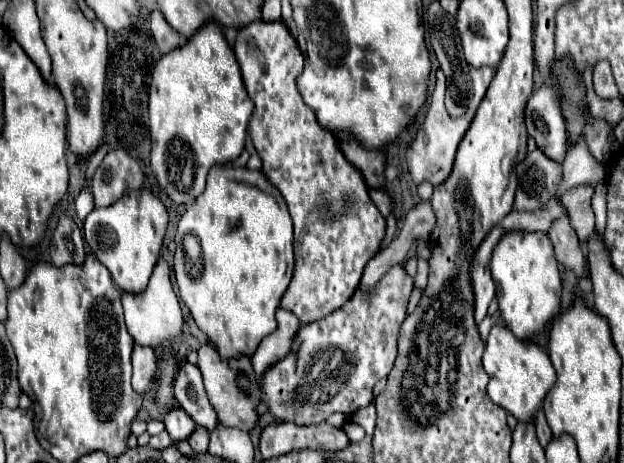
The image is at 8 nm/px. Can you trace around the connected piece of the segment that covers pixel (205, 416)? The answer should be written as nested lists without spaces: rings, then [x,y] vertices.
[[[183,363],[175,375],[175,383],[173,383],[173,391],[175,391],[175,399],[179,401],[179,405],[189,413],[189,417],[201,425],[207,427],[209,431],[213,431],[217,427],[217,415],[215,409],[211,407],[205,389],[203,389],[203,379],[199,375],[199,367],[197,365],[189,365]]]

